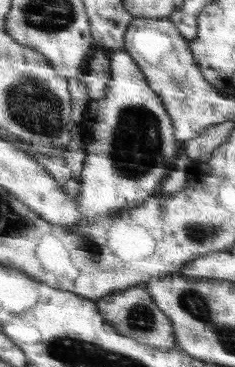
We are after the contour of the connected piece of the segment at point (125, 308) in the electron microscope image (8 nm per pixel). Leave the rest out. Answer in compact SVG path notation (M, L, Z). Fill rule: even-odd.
M143 285L116 292L111 296L103 297L95 301L98 308L105 316L106 323L110 323L122 332L123 336L133 338L141 344L148 344L155 348L174 348L173 321L157 306L150 292Z

